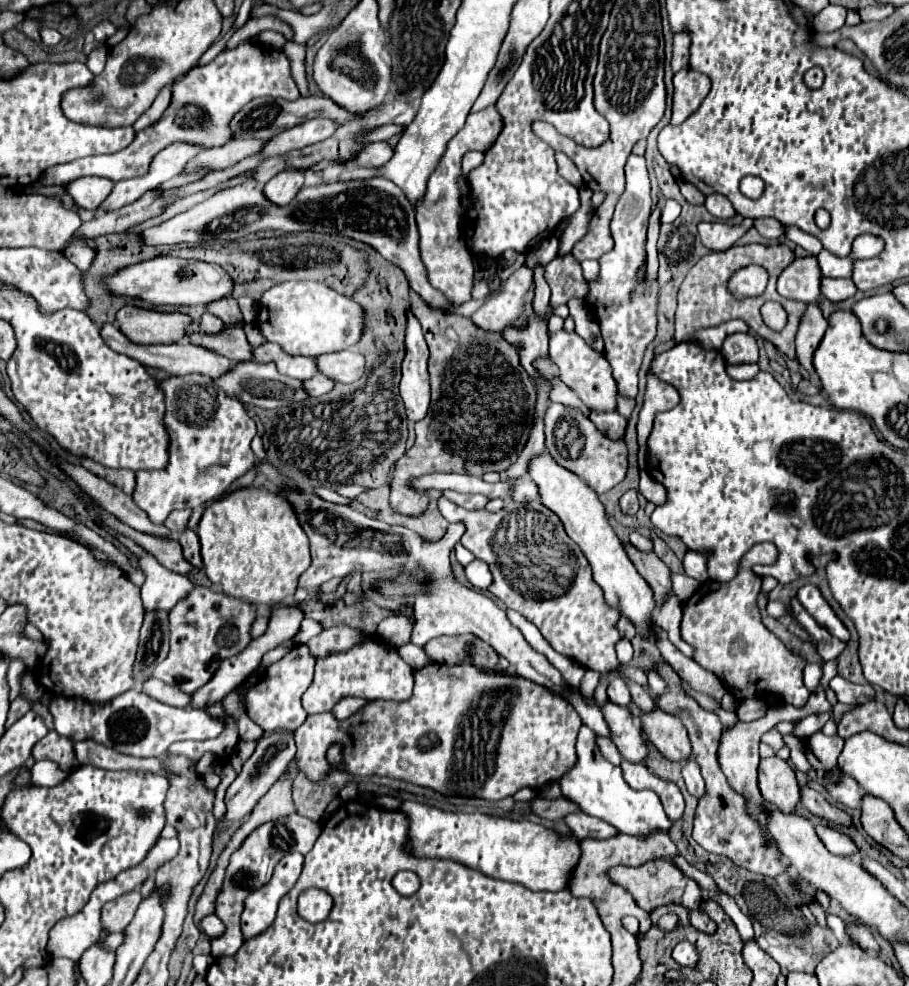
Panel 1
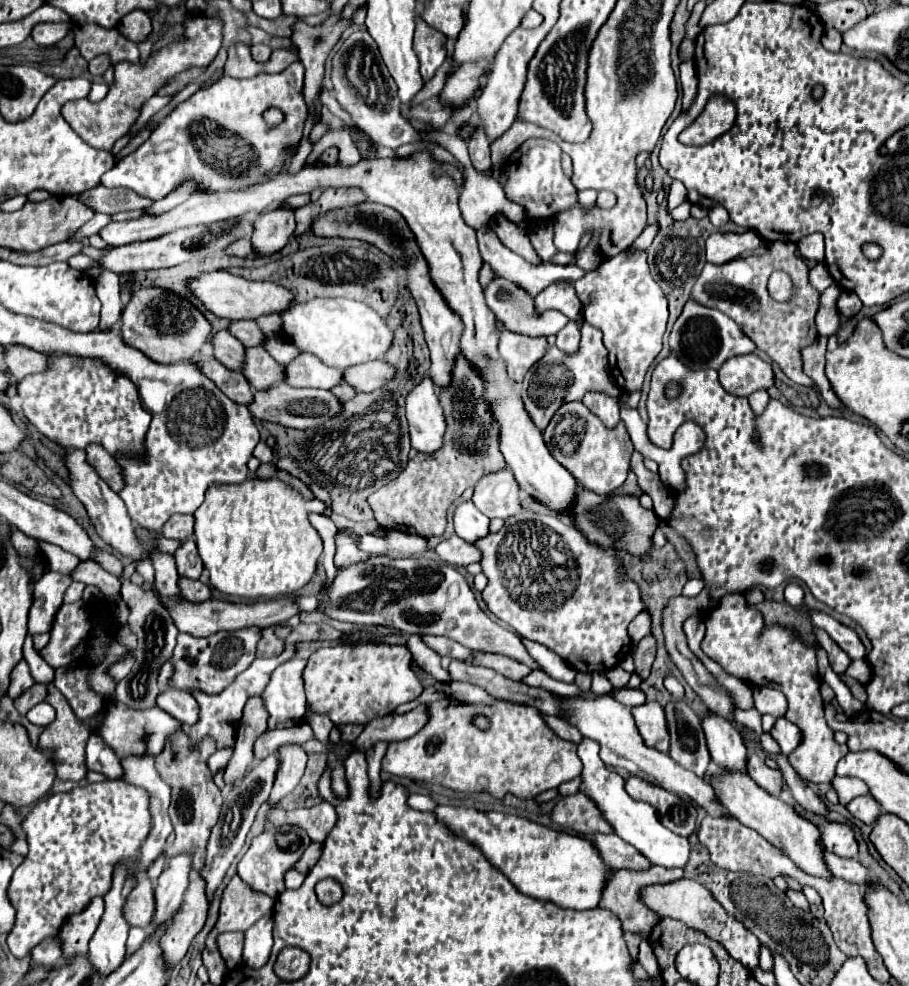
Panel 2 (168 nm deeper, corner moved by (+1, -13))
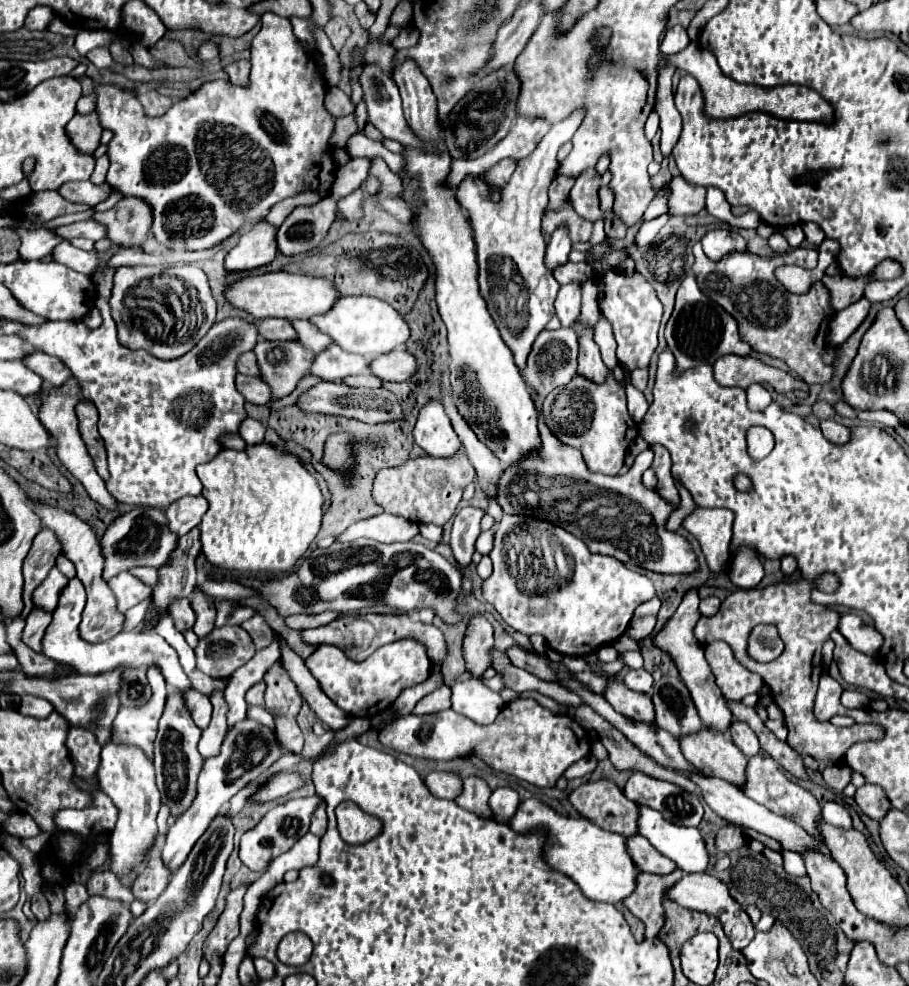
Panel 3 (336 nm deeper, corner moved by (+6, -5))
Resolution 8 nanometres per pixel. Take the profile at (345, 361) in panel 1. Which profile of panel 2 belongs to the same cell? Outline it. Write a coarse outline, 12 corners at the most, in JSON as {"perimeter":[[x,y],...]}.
{"perimeter":[[382,359],[344,371],[356,391],[374,391],[394,377]]}

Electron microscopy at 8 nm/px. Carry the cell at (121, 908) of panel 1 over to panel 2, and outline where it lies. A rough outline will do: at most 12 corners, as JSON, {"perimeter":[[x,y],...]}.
{"perimeter":[[146,877],[126,897],[122,913],[130,927],[150,927],[154,887]]}

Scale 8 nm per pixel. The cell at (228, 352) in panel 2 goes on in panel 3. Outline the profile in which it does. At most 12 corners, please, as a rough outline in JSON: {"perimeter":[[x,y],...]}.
{"perimeter":[[253,351],[239,357],[237,369],[243,375],[261,377]]}

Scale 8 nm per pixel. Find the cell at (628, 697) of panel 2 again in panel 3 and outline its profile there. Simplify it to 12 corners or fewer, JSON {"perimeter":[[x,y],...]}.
{"perimeter":[[629,669],[623,681],[629,689],[649,693],[653,677],[645,669]]}

